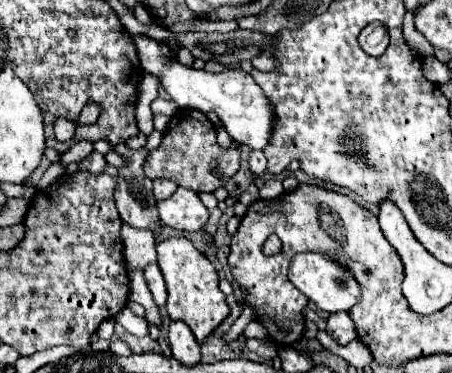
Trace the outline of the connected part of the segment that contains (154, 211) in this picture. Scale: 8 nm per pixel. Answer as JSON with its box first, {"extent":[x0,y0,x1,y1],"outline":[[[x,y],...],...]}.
{"extent":[116,144,162,234],"outline":[[[118,144],[116,152],[126,158],[126,166],[122,166],[118,170],[118,184],[116,184],[116,208],[120,212],[120,218],[126,224],[130,224],[132,228],[150,230],[154,234],[160,234],[162,232],[162,222],[158,220],[158,208],[156,208],[154,192],[152,192],[152,180],[148,180],[146,174],[142,172],[142,166],[144,166],[150,152],[146,148],[130,150],[126,144]]]}

